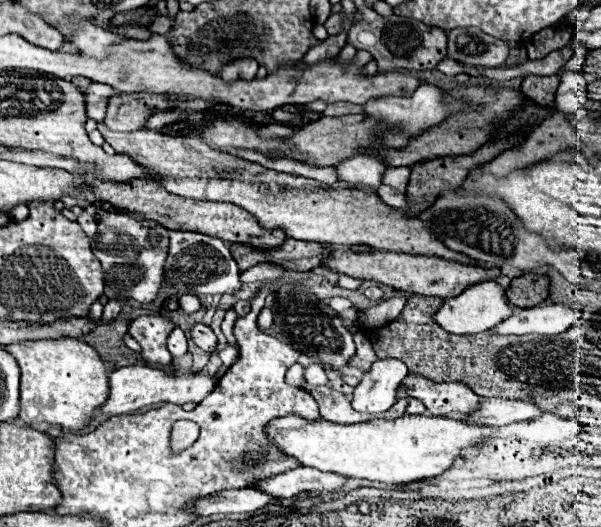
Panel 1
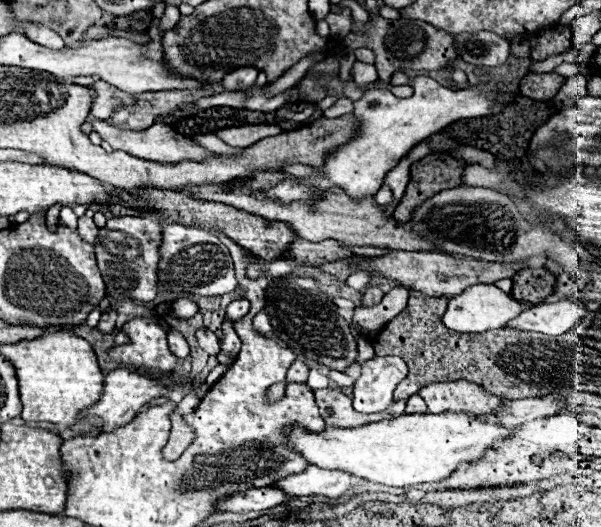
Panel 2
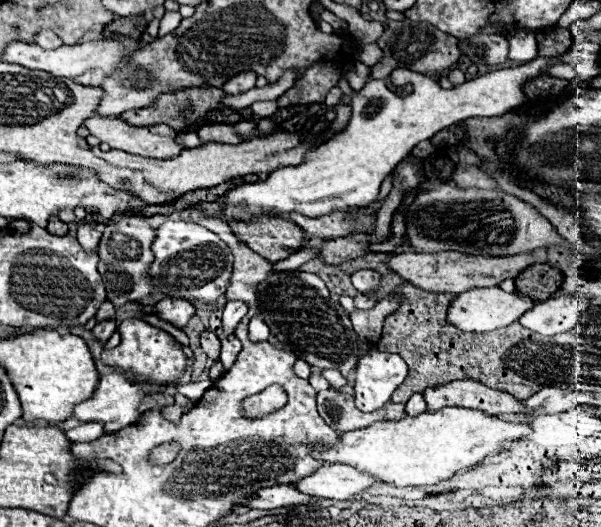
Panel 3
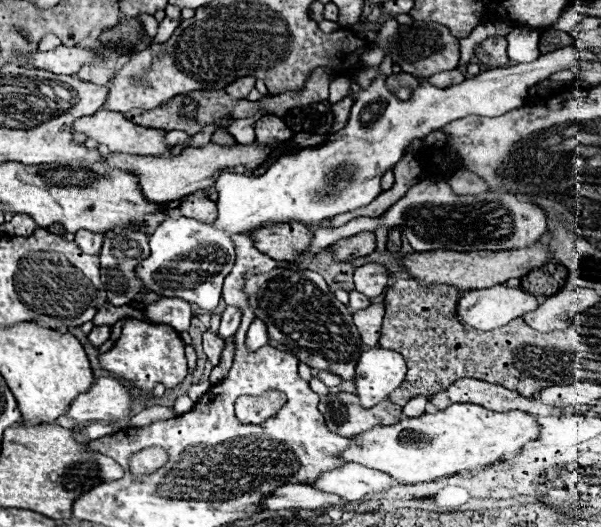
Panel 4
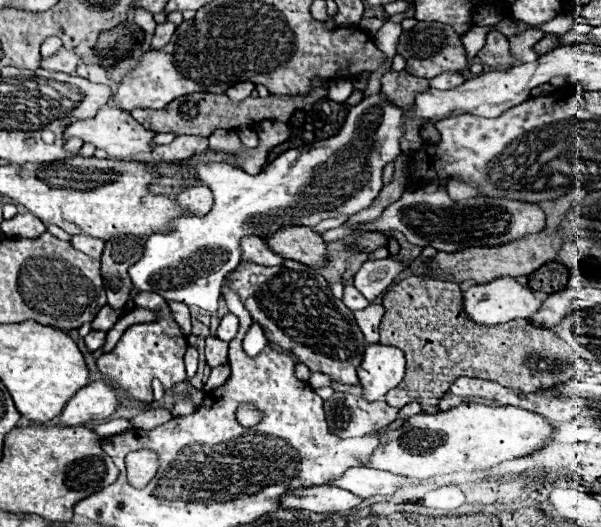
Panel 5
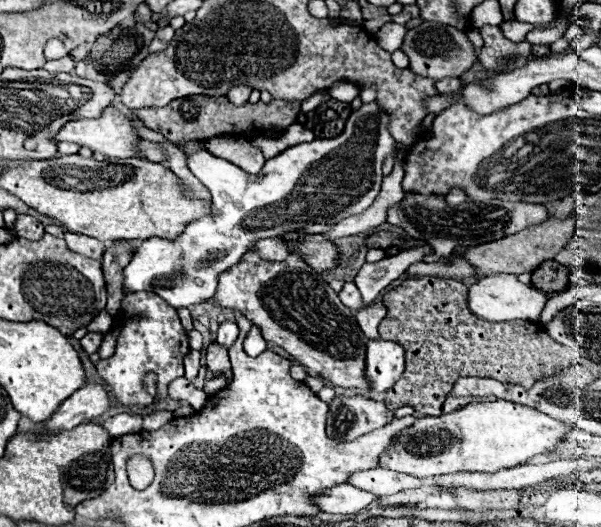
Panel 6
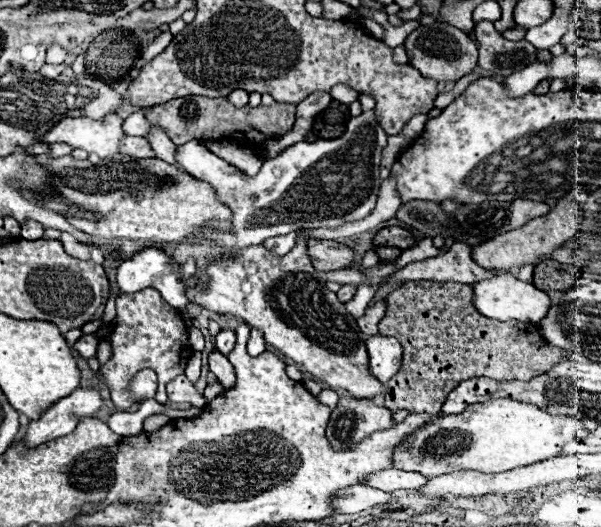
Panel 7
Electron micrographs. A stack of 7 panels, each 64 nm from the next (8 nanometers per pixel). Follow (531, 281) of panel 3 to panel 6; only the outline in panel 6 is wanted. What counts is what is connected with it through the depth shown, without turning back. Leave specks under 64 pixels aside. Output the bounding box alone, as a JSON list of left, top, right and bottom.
[532,260,572,292]

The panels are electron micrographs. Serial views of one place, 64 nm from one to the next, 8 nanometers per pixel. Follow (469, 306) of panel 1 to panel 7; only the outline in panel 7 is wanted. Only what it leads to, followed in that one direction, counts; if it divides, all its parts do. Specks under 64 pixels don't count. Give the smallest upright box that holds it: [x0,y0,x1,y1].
[474,272,550,324]

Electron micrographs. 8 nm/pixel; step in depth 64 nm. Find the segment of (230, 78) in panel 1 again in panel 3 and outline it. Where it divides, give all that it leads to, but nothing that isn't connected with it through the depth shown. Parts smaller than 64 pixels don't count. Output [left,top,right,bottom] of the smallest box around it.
[222,72,256,94]

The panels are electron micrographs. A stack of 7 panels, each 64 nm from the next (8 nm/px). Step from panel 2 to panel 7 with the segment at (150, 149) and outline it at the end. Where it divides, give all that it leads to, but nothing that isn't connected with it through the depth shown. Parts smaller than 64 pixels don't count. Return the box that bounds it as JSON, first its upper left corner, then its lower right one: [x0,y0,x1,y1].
[42,114,124,158]

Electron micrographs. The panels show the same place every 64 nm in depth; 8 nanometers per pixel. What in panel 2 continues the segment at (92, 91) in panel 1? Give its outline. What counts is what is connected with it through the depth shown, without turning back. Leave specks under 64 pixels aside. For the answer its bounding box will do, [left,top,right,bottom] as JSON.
[92,80,136,120]

